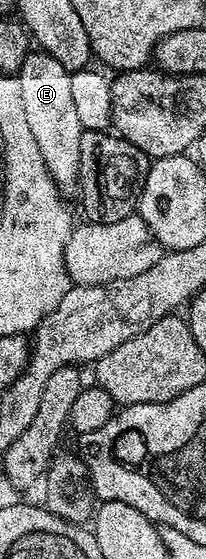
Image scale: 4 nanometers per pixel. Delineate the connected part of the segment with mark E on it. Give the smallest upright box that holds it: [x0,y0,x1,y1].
[18,52,85,195]

